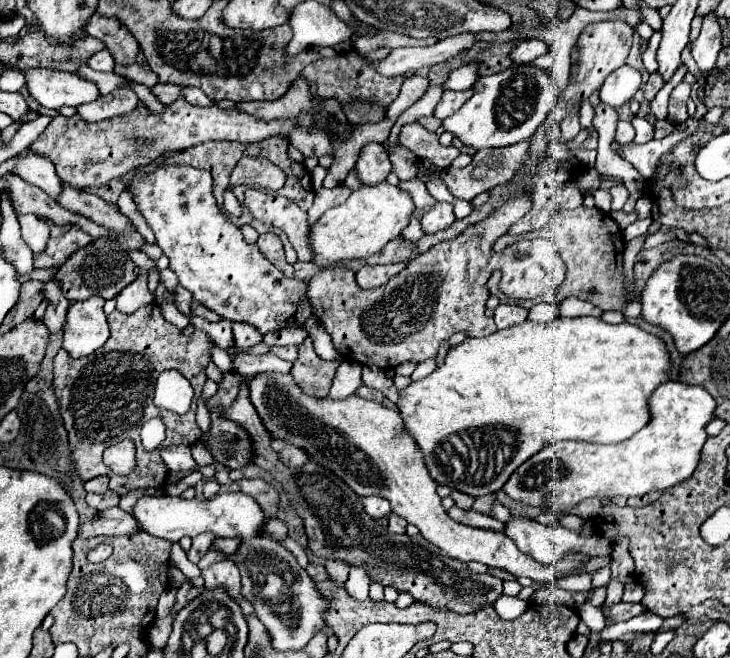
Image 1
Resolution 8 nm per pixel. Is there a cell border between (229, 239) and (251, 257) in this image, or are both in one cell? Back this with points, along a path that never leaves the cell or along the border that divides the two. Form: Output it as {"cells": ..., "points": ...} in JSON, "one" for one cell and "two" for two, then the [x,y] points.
{"cells":"one","points":[[239,251]]}

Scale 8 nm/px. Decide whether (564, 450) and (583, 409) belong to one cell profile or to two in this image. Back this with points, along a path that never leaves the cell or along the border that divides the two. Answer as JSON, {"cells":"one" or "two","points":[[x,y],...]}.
{"cells":"two","points":[[527,462],[527,459],[533,457],[535,453],[542,451],[543,447],[558,443],[559,441],[581,440],[591,443],[611,444]]}

